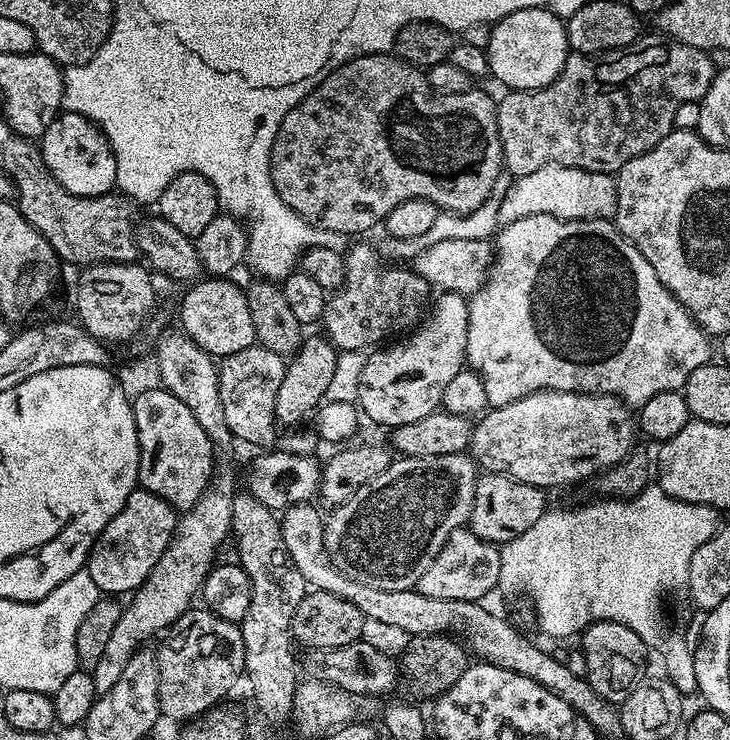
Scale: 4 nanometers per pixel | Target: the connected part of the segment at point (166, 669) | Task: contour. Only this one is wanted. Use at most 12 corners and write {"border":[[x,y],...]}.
{"border":[[203,606],[155,649],[165,721],[204,716],[244,676],[239,624]]}

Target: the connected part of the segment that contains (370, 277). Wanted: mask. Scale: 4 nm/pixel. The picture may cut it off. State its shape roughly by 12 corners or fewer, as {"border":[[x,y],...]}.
{"border":[[375,250],[346,252],[323,335],[363,352],[421,323],[430,286]]}

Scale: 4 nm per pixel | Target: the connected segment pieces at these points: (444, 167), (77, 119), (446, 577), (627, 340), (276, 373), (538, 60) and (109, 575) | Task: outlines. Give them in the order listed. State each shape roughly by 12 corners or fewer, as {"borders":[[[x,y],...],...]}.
{"borders":[[[395,54],[338,66],[274,138],[276,192],[322,232],[407,200],[476,212],[497,101]],[[61,111],[39,137],[54,178],[75,196],[116,188],[104,133]],[[455,528],[418,578],[426,598],[483,601],[500,550]],[[612,220],[503,225],[491,407],[681,391],[714,344]],[[259,346],[219,361],[226,426],[268,443],[285,357]],[[546,6],[491,25],[488,70],[508,90],[544,88],[570,55]],[[137,487],[100,531],[86,571],[131,594],[156,569],[177,509]]]}

